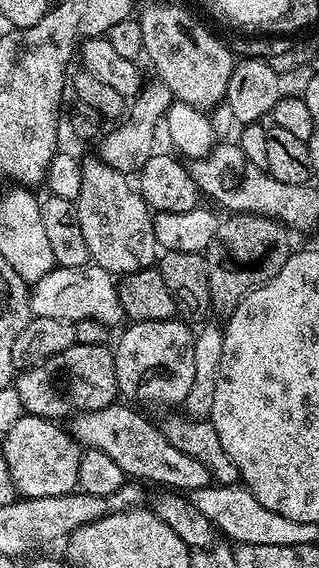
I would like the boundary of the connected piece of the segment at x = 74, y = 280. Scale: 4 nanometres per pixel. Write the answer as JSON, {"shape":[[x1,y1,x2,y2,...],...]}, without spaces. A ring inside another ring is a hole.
{"shape":[[94,263,85,267,55,267,41,281,32,285,29,292,32,315,43,318,61,318,62,321,95,320,107,327,124,321,118,285,114,275]]}

